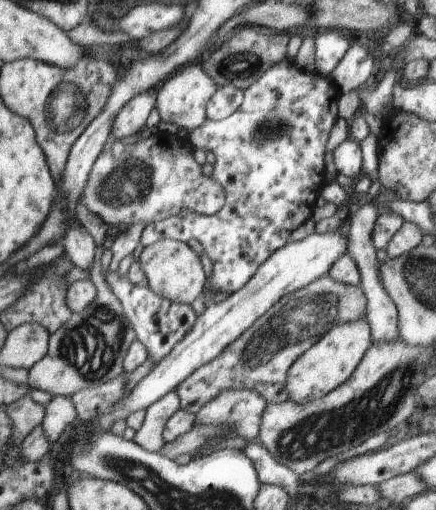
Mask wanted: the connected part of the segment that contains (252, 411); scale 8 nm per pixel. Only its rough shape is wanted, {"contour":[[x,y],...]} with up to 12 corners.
{"contour":[[226,389],[196,415],[196,425],[232,427],[254,439],[267,401]]}

